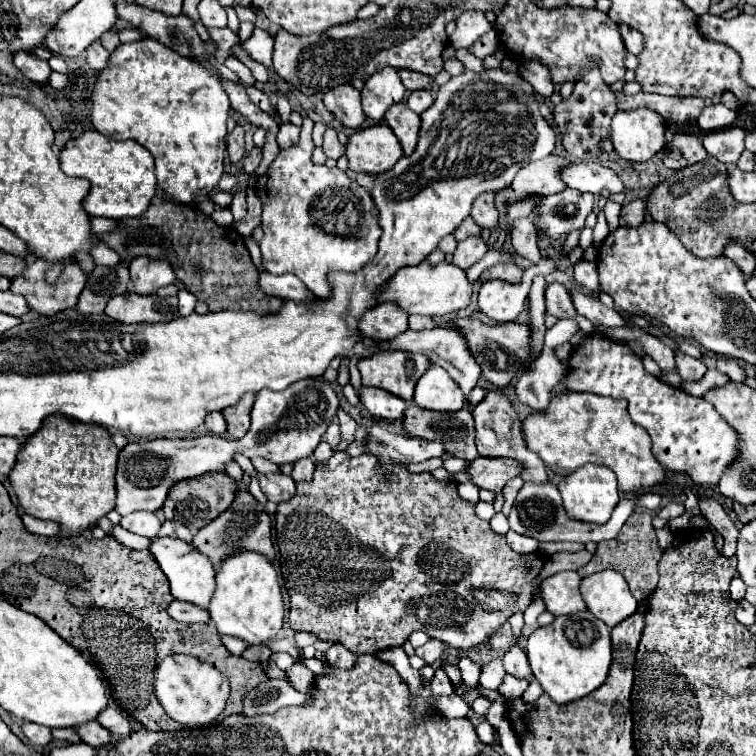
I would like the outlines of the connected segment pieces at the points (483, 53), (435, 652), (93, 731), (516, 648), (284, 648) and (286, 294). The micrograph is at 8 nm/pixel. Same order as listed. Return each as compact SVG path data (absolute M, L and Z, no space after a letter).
M491 29L489 33L485 33L481 39L477 39L471 47L469 47L469 51L475 55L475 57L479 57L479 59L485 59L489 53L493 53L495 49L497 49L497 33Z
M431 639L431 643L425 643L425 645L419 647L415 653L417 653L427 665L431 665L431 663L435 663L435 661L441 657L443 651L445 651L445 643L441 643L441 641L437 641L437 639Z
M97 721L95 723L85 723L83 727L75 727L75 731L81 737L81 741L89 743L95 749L99 749L101 745L111 741L111 733L107 733L105 727L101 727Z
M513 643L509 647L509 651L503 655L503 663L505 663L505 671L515 677L525 677L525 679L533 677L527 655L519 643Z
M275 639L264 643L264 645L270 648L272 652L289 653L295 663L303 663L301 649L293 641L289 641L289 639Z
M259 271L259 289L265 291L267 295L275 295L279 299L289 299L295 303L309 303L311 291L307 291L307 287L303 287L301 279L287 273L287 275L271 275L267 271Z

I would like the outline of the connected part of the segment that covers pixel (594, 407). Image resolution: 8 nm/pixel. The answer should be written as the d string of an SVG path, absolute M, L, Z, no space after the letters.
M563 393L551 399L551 405L545 413L533 413L531 417L527 417L523 423L523 433L525 433L527 447L533 453L537 453L553 473L563 477L587 463L605 465L617 475L617 485L619 485L619 491L623 493L631 493L641 487L661 485L665 479L665 469L657 463L657 459L651 453L651 437L647 435L643 427L631 421L627 413L627 401L623 399L615 401L611 397L603 397L595 393Z

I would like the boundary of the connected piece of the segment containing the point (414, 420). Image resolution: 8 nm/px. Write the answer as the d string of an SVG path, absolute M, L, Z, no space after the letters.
M409 403L403 415L403 427L411 437L441 441L453 457L467 461L479 457L475 449L473 415L469 413L469 409L455 413L437 413Z

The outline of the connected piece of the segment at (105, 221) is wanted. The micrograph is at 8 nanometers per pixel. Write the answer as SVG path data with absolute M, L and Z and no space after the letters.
M91 217L91 229L97 233L102 234L107 231L113 231L117 228L118 221L104 217Z

